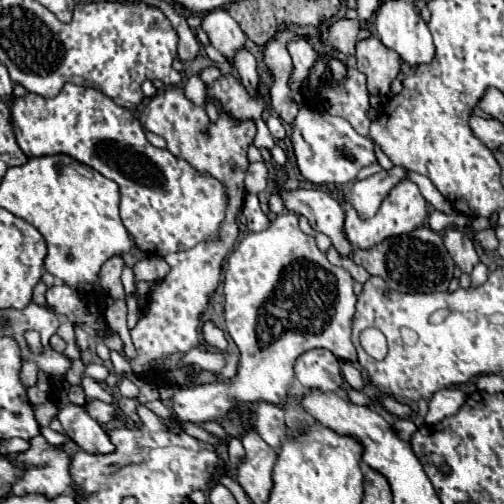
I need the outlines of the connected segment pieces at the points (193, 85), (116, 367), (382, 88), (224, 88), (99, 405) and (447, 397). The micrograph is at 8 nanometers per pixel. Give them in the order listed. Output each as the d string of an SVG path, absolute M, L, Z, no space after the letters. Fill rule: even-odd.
M190 76L188 82L186 82L186 86L184 86L184 92L186 92L186 96L188 96L194 104L200 104L200 106L202 106L202 104L208 100L208 96L206 96L206 86L204 86L204 82L202 82L200 76Z
M111 351L110 360L112 363L112 370L115 373L131 372L131 366L129 362L119 352Z
M368 38L356 44L356 62L358 70L368 78L368 92L390 96L392 80L400 72L400 56L378 38Z
M224 74L218 80L214 80L208 86L208 96L218 98L220 104L222 104L222 108L230 116L234 116L238 120L244 120L244 118L256 120L268 108L268 100L262 96L260 86L258 86L258 94L252 94L232 74Z
M90 400L84 404L84 410L88 410L88 414L98 420L100 424L106 424L110 420L114 420L118 414L116 414L116 406L114 404L106 404L102 400Z
M444 388L438 390L430 400L428 400L428 412L424 416L426 424L438 424L446 416L456 414L456 410L464 404L466 394L458 388Z

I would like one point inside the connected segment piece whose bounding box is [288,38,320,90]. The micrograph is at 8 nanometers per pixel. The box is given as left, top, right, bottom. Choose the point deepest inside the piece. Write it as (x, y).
(303, 54)

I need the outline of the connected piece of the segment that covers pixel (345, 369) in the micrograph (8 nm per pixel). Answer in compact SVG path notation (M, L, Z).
M340 360L340 368L342 368L342 376L346 378L346 382L348 382L354 390L362 390L364 380L362 380L360 372L358 372L350 362L342 362L342 360Z

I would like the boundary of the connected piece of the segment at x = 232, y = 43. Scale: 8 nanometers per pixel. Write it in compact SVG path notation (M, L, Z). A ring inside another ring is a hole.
M212 10L208 14L204 14L202 18L202 30L208 34L210 44L222 52L224 56L228 56L228 60L232 62L232 54L244 46L246 34L240 30L238 22L224 10Z

